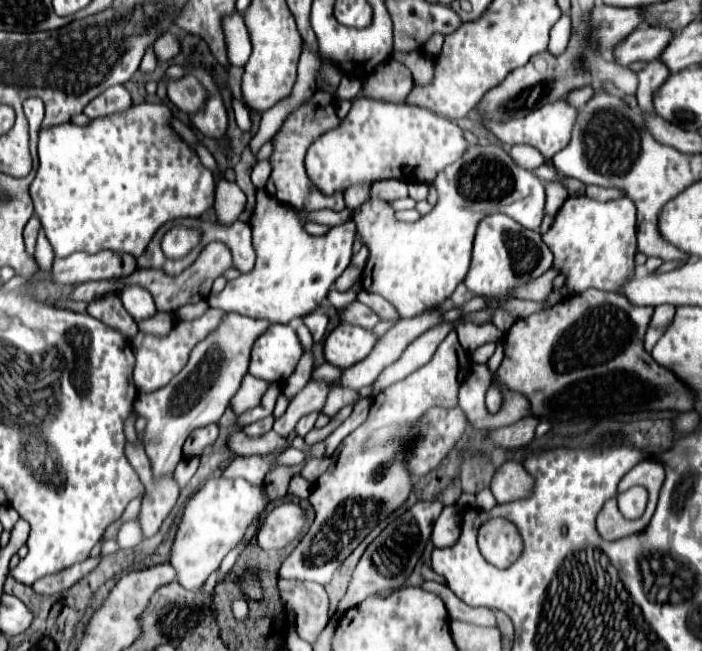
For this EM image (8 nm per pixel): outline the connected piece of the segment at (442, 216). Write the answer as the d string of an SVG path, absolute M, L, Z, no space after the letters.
M499 144L467 146L463 156L441 170L431 186L437 190L437 204L417 222L397 222L391 203L384 200L369 200L353 214L357 234L369 248L361 286L389 300L401 318L413 318L437 306L446 312L474 297L463 280L469 272L475 232L483 218L505 212L521 226L539 230L545 216L545 184L533 172L517 166Z

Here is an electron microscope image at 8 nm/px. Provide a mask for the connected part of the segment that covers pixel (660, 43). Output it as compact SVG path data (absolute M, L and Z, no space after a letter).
M641 26L641 30L635 30L627 42L621 42L617 46L617 64L629 66L631 62L649 62L651 58L659 58L673 40L673 32L669 28L659 26Z

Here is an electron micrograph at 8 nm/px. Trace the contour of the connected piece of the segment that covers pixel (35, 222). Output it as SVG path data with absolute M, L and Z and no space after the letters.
M37 214L31 216L31 220L25 226L25 246L27 246L27 254L31 258L35 258L35 244L37 244L37 236L41 230L41 220Z

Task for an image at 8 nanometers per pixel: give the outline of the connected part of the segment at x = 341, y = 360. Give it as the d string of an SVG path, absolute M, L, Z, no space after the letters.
M339 324L325 340L327 362L349 368L371 354L377 344L377 334L353 324Z

